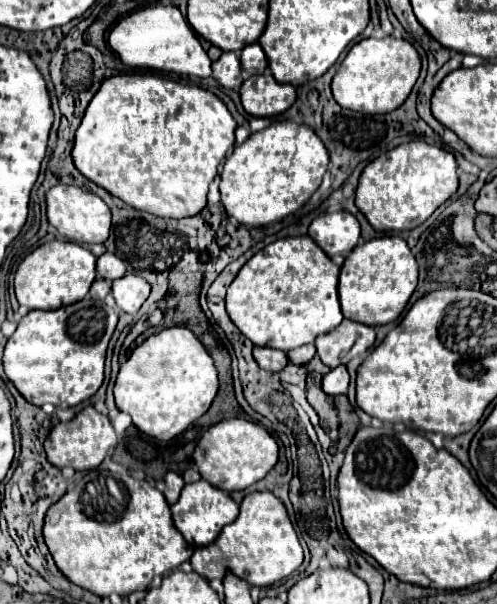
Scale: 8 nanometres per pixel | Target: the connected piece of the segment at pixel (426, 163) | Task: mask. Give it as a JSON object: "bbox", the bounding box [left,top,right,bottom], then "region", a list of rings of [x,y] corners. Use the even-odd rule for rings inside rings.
{"bbox":[356,141,456,231],"region":[[[425,141],[398,145],[366,165],[356,189],[356,207],[376,231],[410,231],[422,225],[456,193],[456,167],[456,159],[450,151],[428,145]]]}

